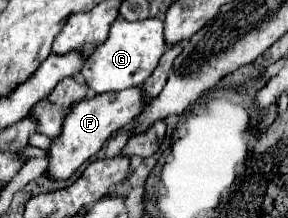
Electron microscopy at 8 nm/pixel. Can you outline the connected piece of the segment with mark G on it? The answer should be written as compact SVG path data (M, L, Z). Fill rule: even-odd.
M118 17L110 25L110 35L104 45L100 45L90 59L86 59L82 67L82 77L86 87L100 95L108 91L122 91L128 87L142 85L150 73L156 69L162 53L166 51L164 41L164 19L142 19L142 21L126 21Z

